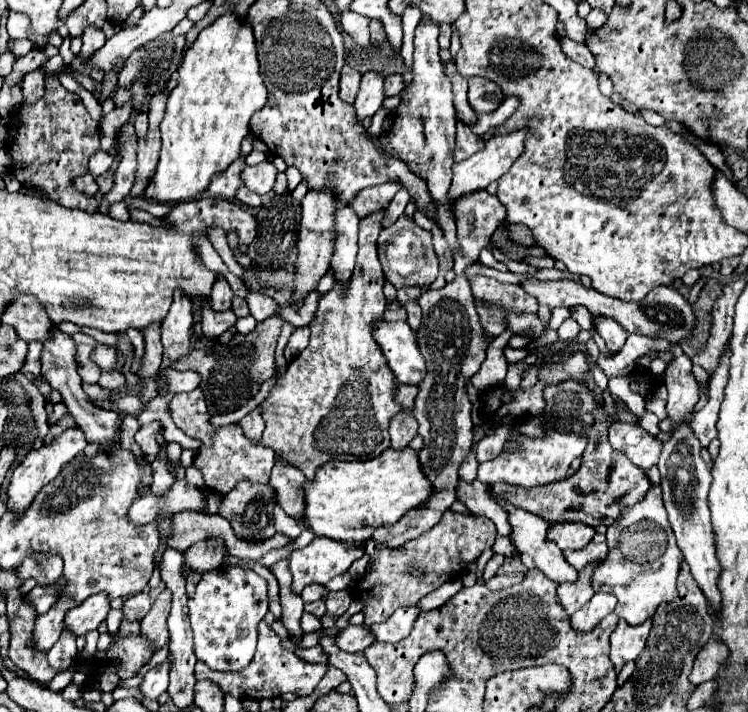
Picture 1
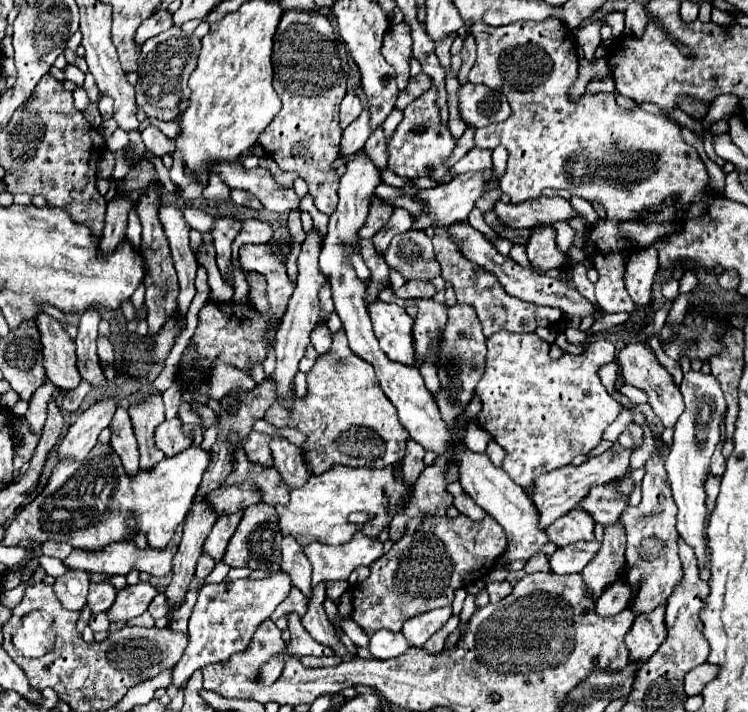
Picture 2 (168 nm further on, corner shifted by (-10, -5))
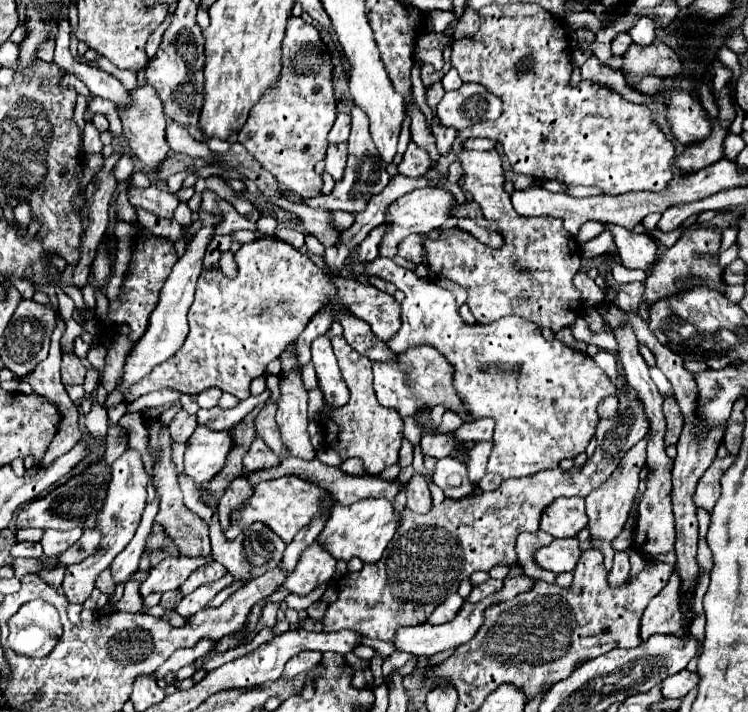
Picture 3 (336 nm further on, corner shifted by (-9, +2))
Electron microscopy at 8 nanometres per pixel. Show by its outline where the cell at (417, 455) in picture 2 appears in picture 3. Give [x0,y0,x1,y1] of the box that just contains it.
[406,476,432,514]

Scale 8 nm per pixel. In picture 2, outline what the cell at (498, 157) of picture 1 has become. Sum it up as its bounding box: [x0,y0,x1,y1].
[413,169,497,229]

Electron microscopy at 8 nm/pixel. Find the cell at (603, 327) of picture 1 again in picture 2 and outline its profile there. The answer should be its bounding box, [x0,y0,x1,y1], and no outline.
[617,343,683,427]

